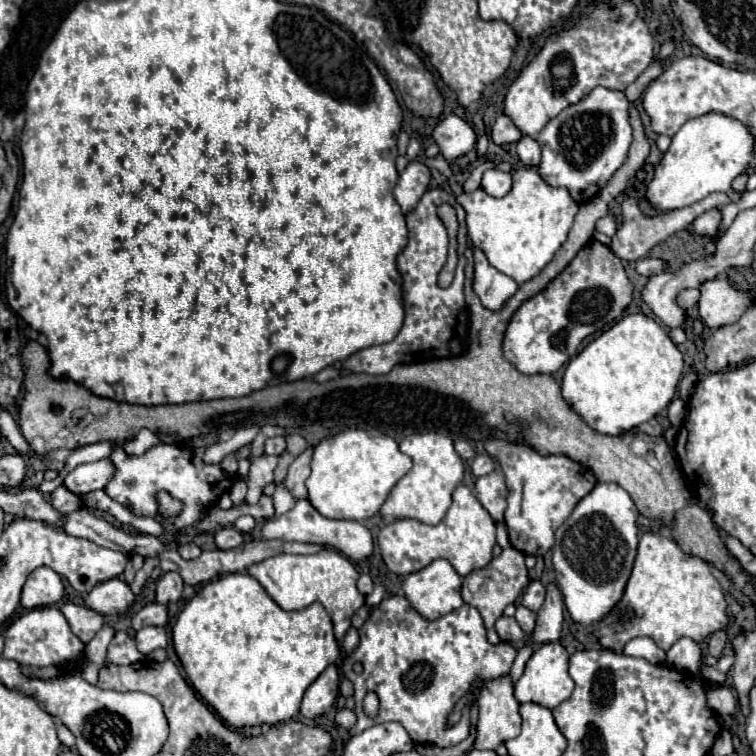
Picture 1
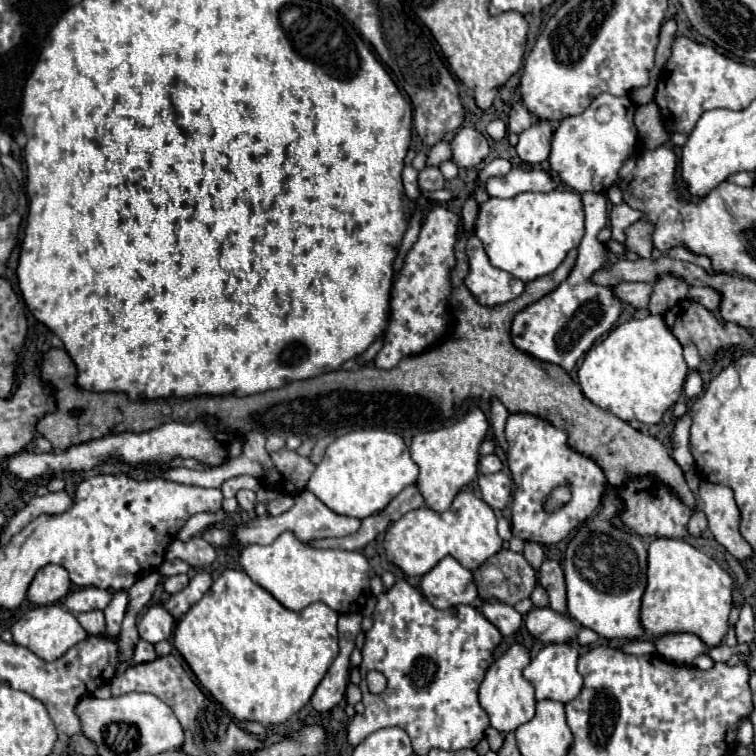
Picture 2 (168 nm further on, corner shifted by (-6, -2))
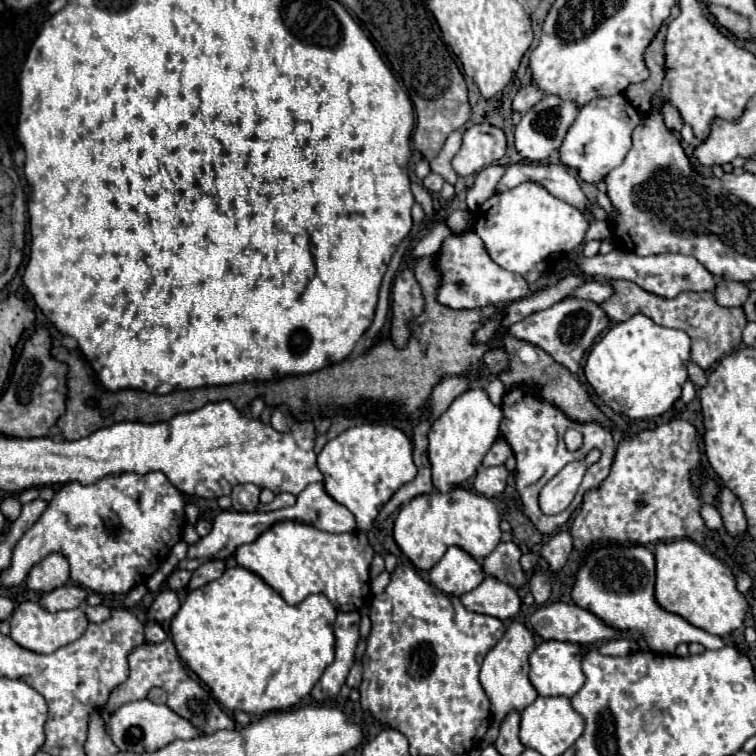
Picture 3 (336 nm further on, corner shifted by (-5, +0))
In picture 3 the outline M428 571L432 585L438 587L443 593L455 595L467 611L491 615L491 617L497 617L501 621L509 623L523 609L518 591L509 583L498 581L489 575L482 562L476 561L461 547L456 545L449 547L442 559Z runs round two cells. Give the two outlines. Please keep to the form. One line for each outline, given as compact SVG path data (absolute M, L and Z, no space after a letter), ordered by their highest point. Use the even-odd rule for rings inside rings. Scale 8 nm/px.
M456 545L449 547L442 559L428 571L432 585L457 598L473 591L489 575L482 562Z
M488 575L473 591L460 595L467 611L491 615L509 623L523 609L522 599L512 585Z

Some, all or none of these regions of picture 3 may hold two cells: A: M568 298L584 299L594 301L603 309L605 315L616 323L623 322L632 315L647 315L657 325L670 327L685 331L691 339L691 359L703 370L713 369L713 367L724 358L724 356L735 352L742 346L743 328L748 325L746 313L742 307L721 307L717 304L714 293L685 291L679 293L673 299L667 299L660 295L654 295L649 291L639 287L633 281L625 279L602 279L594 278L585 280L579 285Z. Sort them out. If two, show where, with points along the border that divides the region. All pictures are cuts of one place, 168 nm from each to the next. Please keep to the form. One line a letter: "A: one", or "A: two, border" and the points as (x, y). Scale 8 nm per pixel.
A: two, border (603, 279), (610, 287), (611, 292), (599, 304)

